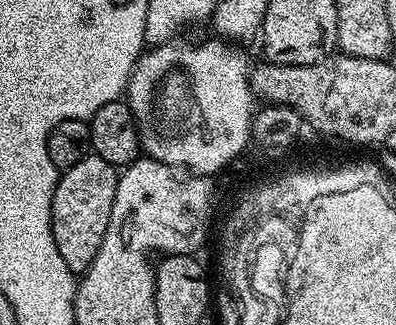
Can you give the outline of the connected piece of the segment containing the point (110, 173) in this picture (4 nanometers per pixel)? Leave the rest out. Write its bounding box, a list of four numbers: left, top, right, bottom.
[52,155,118,275]

